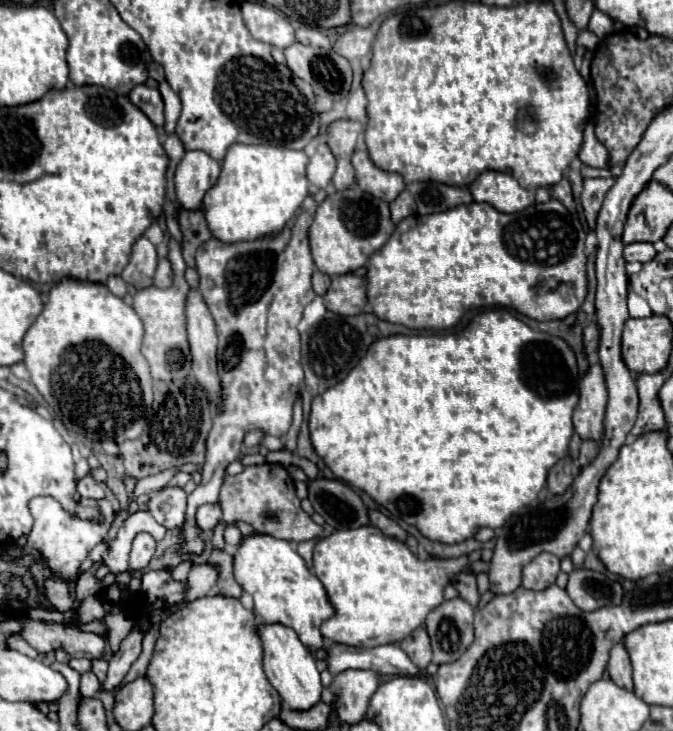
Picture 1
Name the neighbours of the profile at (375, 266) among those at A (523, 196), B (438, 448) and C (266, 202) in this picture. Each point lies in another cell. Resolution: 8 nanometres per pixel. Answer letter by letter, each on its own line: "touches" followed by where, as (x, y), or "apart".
A: touches (502, 211)
B: touches (501, 307)
C: apart

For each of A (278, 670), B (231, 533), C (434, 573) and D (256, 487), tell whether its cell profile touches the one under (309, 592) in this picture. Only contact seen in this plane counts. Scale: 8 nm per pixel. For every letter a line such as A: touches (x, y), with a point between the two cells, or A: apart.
A: touches (293, 631)
B: touches (239, 544)
C: touches (329, 601)
D: touches (275, 537)

